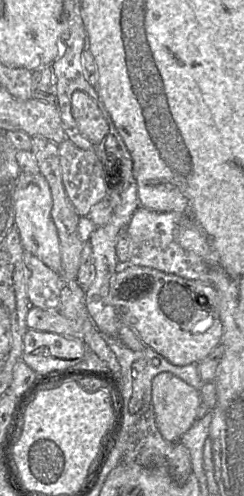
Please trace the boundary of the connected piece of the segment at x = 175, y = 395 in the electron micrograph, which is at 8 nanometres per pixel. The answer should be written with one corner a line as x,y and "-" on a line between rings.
161,372
152,381
152,410
156,425
168,442
179,442
197,420
198,408
202,402
200,391
170,372

